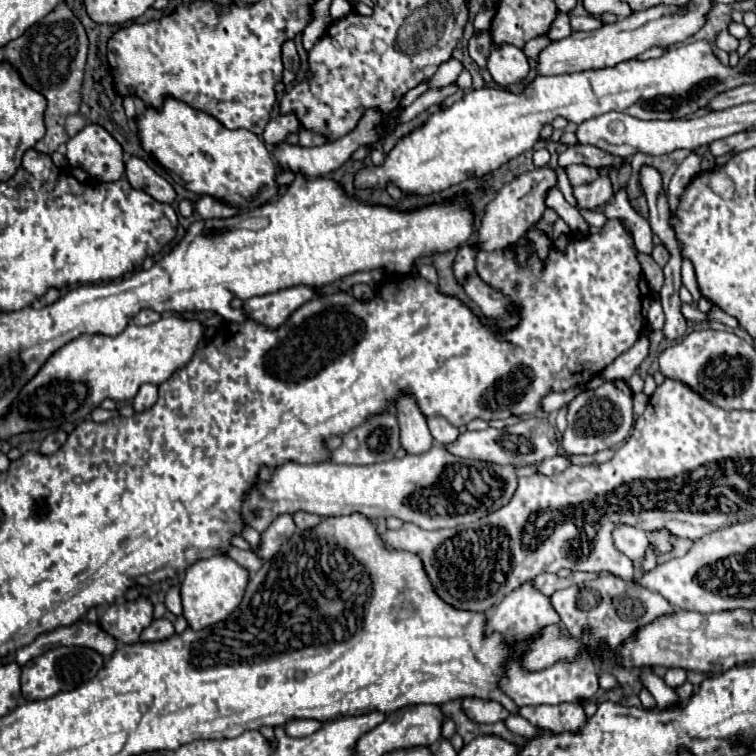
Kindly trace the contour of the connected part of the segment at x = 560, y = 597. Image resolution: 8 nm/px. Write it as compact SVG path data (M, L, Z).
M612 574L600 576L596 580L586 580L582 584L572 584L564 590L556 590L550 600L568 636L582 640L592 652L598 652L602 648L616 650L640 628L648 626L660 616L670 616L676 612L664 596L650 592L636 582L616 578Z

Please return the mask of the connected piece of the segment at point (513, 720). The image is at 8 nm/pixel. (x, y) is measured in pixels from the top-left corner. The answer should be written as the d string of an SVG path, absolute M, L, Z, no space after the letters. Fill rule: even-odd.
M508 716L506 720L504 720L504 724L506 724L506 728L510 730L510 732L514 732L514 734L520 734L520 736L536 736L538 734L538 730L540 728L536 728L536 726L532 726L524 716Z

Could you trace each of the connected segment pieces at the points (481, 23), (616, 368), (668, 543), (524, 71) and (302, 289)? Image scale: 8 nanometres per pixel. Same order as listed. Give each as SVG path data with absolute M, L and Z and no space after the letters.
M488 8L488 10L482 10L482 12L476 16L476 20L474 20L474 30L476 30L476 34L486 32L486 30L490 28L492 14L494 14L494 8Z
M642 336L628 352L616 358L612 366L606 366L600 376L604 380L628 380L638 370L638 366L648 358L648 352L650 352L650 338Z
M660 528L660 530L648 532L648 540L650 540L650 544L654 546L656 556L664 556L664 554L668 554L668 552L672 550L672 542L676 540L676 536L674 536L670 530Z
M492 46L488 58L488 72L492 74L494 82L500 86L522 84L530 72L528 58L516 46Z
M290 286L282 288L272 294L254 296L244 302L246 314L256 318L256 322L264 322L264 326L280 326L284 324L284 318L292 314L292 310L300 308L304 302L312 300L316 296L316 288L312 286Z

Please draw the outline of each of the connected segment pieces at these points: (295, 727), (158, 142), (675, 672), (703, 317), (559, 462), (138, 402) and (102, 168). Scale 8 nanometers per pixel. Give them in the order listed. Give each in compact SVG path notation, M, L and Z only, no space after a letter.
M292 720L284 726L286 734L288 736L294 736L294 738L304 738L304 736L310 736L314 734L316 730L320 730L322 724L318 720Z
M166 96L162 108L146 106L144 112L136 116L136 128L138 128L138 136L140 136L140 146L148 154L152 154L166 170L178 174L184 188L188 188L190 192L210 194L232 206L238 206L240 210L250 210L250 208L264 204L278 190L278 186L274 182L274 176L276 176L274 160L272 160L266 144L256 134L252 134L250 130L242 130L242 128L228 130L214 116L210 116L202 110L196 110L182 100Z
M670 668L664 676L664 682L668 682L668 686L678 686L684 680L686 680L686 670L682 668Z
M682 304L682 314L692 322L708 322L708 312L700 312L690 304Z
M564 456L548 458L548 460L544 460L544 462L540 462L540 464L538 464L538 474L544 474L544 476L554 476L554 474L564 472L568 466L570 466L570 462L568 462Z
M142 384L140 390L138 390L138 394L136 394L136 398L134 398L136 412L152 408L154 402L156 402L156 398L158 398L158 388L152 386L152 384Z
M88 124L68 140L70 166L82 168L100 182L116 182L124 174L122 146L98 124Z

